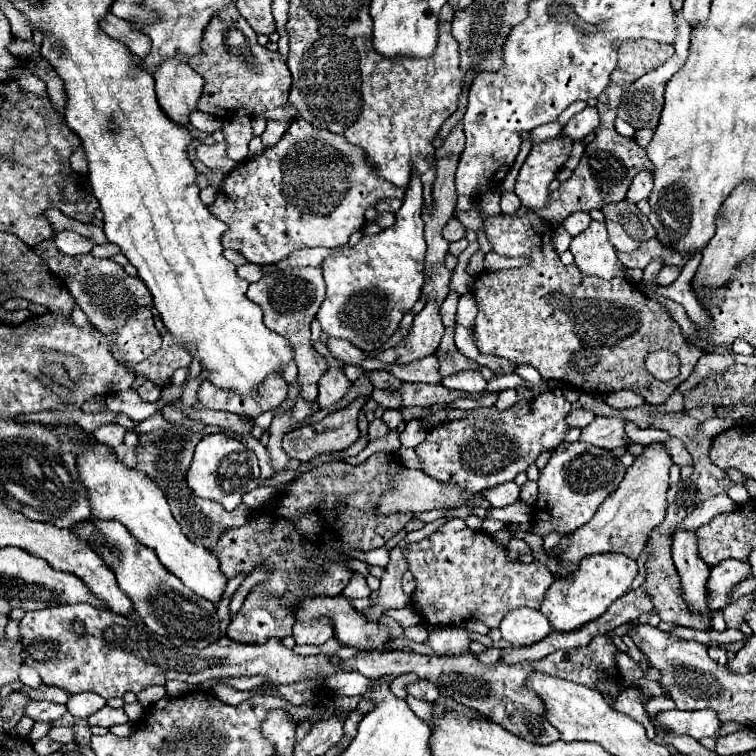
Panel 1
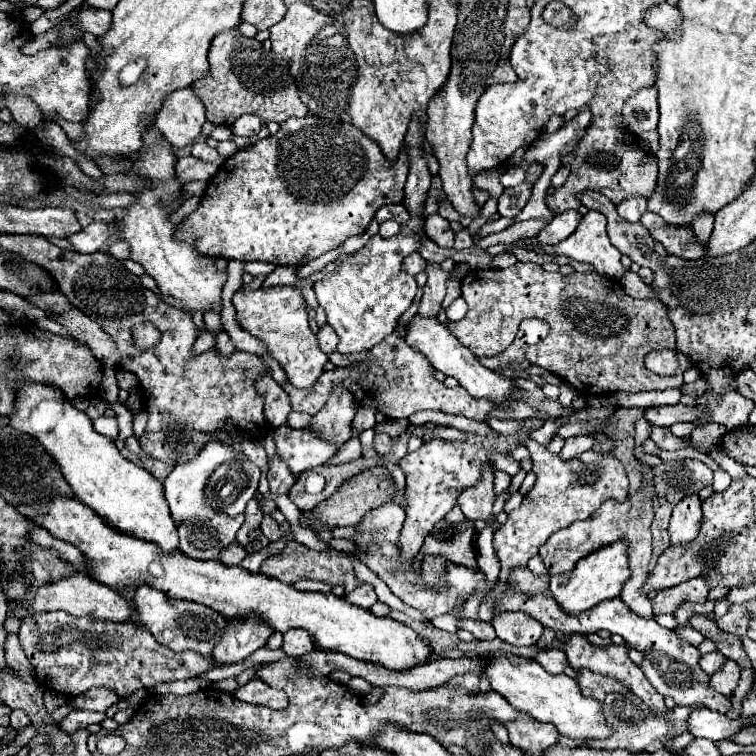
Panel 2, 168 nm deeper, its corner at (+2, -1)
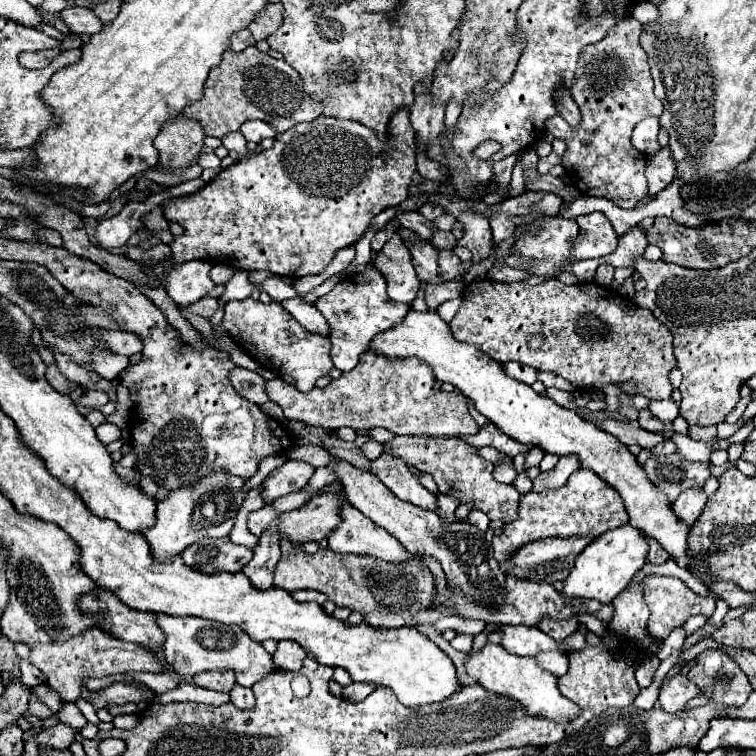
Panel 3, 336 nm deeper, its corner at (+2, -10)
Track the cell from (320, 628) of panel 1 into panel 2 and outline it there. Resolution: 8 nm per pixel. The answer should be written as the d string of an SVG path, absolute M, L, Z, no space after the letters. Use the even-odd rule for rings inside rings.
M290 629L288 633L284 633L284 643L282 643L282 651L288 657L302 657L306 653L310 653L314 649L312 637L308 635L308 631L304 629Z

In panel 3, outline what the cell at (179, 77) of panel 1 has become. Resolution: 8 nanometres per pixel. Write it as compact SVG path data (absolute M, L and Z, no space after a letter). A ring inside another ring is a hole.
M178 114L174 120L164 124L154 140L160 154L160 166L166 170L190 166L200 156L204 138L206 134L194 118Z

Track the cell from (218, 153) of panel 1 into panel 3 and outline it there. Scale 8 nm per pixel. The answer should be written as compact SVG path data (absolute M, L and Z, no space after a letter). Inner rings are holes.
M204 152L198 156L198 164L202 166L202 170L218 170L220 168L220 160L214 152Z

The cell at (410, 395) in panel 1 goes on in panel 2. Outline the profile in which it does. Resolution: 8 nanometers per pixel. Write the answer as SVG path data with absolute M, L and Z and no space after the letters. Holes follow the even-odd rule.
M398 333L384 337L374 349L370 349L368 361L324 371L312 389L298 389L290 383L282 383L282 389L288 393L294 411L316 415L324 407L328 395L332 393L332 387L336 385L344 385L354 395L354 401L358 406L364 406L364 401L372 403L374 397L374 409L384 413L386 419L406 419L416 411L442 411L448 415L464 415L468 419L480 421L486 417L488 411L494 409L492 401L478 401L472 395L468 395L466 389L462 389L460 385L448 389L444 383L436 381L434 367L430 367L428 357L412 349L402 337L398 337Z

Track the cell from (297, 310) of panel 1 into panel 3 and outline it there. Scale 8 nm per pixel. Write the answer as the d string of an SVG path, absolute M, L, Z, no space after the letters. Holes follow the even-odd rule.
M252 298L228 302L224 306L222 328L258 364L268 366L278 372L278 376L288 374L294 388L300 392L310 392L316 386L316 380L334 368L330 360L330 340L302 328L294 316L282 308L282 304L264 304Z

